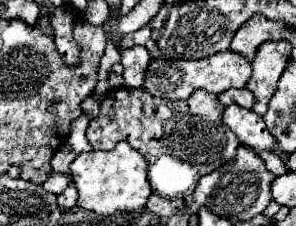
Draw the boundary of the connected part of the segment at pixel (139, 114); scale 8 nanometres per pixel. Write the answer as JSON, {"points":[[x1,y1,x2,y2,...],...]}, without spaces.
{"points":[[113,89,107,91,101,113,89,121,87,139,93,149,111,151,119,141,141,151,149,163,149,183,159,197,187,197,195,191,197,181,219,169,235,157,239,139,223,125,223,105,203,89,183,101,163,101,151,97,143,89]]}

